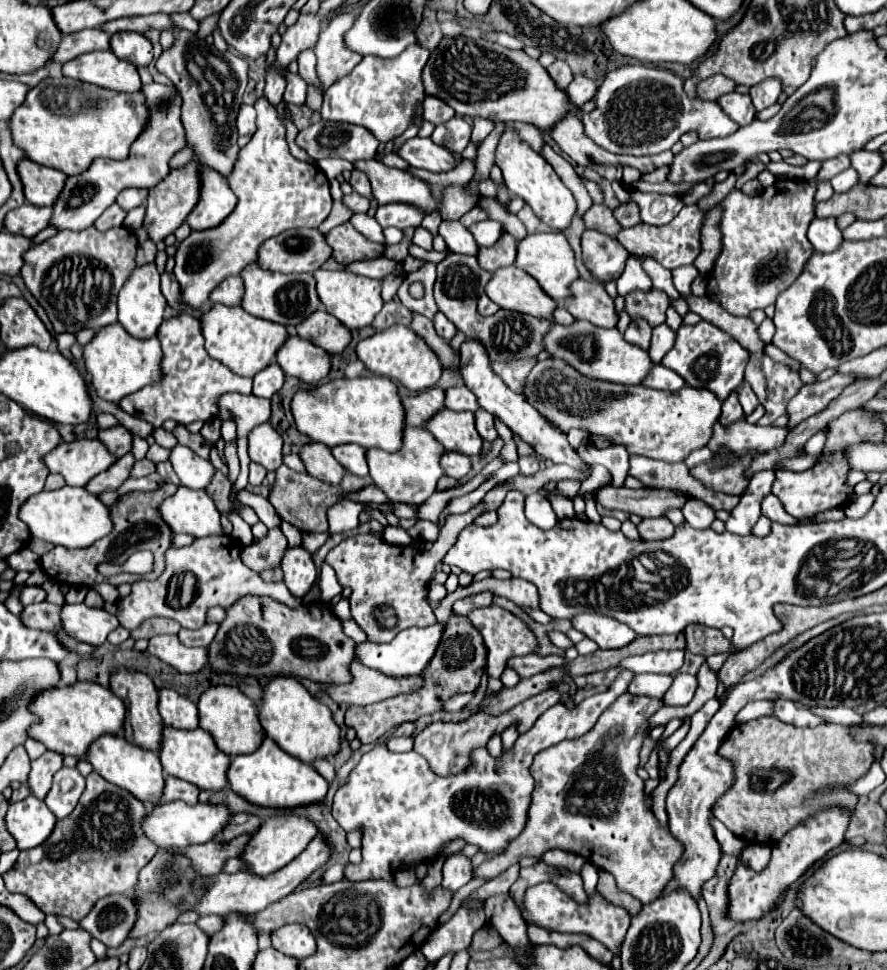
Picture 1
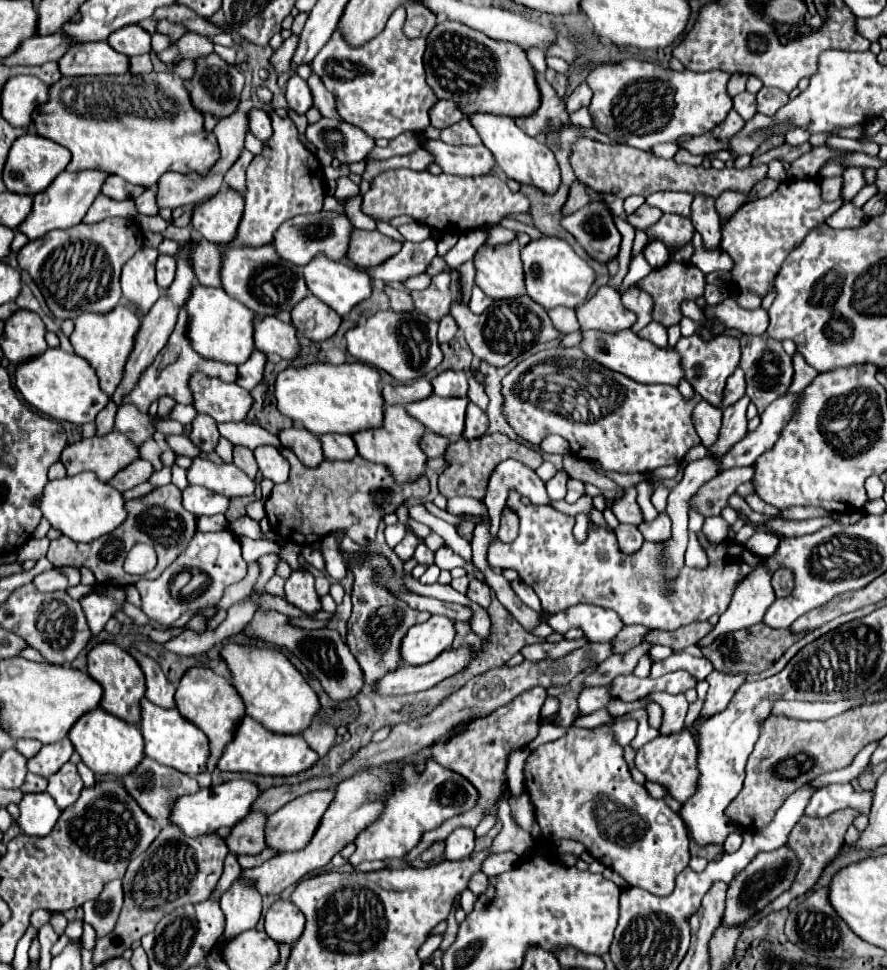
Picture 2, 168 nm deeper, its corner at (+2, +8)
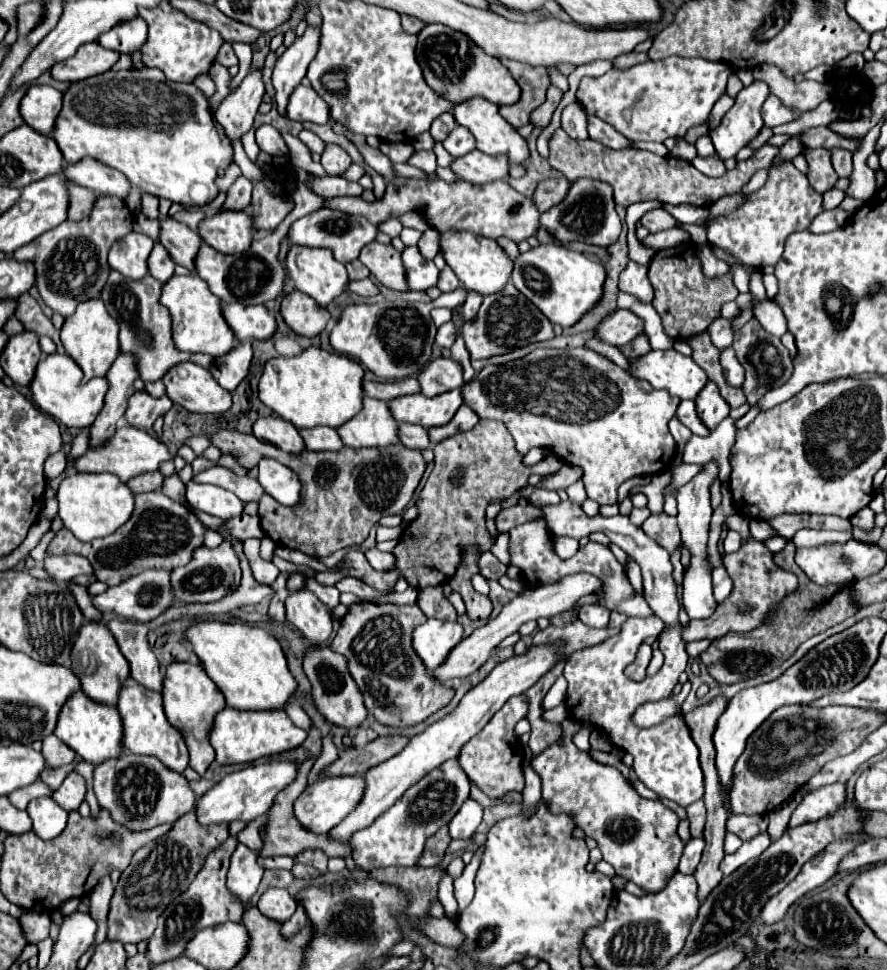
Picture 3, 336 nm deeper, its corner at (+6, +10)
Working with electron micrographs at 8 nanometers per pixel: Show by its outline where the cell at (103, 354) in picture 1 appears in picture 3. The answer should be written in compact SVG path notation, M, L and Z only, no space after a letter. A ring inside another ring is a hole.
M102 299L84 301L84 305L78 305L76 313L64 321L60 337L62 337L62 345L66 353L74 357L74 361L84 371L84 381L90 381L94 377L104 377L110 365L114 363L114 359L120 355L118 323L106 311Z

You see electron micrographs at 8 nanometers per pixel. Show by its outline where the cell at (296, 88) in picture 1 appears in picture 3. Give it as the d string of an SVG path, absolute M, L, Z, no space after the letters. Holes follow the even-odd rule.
M298 85L290 97L288 97L288 107L286 115L292 121L314 121L314 123L328 123L328 105L324 99L318 97L318 93L312 87Z

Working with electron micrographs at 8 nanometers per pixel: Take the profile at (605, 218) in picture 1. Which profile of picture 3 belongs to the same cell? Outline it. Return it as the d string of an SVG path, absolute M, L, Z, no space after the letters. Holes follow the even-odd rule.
M560 177L560 179L544 179L538 185L536 193L534 193L534 203L536 203L538 211L544 213L550 207L554 207L560 201L564 201L566 195L568 195L568 189L570 189L570 181L566 177Z

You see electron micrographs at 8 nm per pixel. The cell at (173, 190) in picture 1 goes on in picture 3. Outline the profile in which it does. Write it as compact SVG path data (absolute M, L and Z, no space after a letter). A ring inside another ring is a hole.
M256 69L250 75L246 75L238 89L232 91L214 111L214 119L224 127L226 137L230 141L242 139L242 135L252 129L254 117L262 103L262 95L264 83L260 71Z

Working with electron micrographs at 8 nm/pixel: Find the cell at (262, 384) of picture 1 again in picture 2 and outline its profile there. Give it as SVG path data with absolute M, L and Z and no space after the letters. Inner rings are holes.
M254 351L248 361L244 361L242 365L238 365L238 379L236 383L242 387L242 389L254 389L260 379L262 379L262 373L264 373L264 363L266 363L266 357L264 353L260 351Z

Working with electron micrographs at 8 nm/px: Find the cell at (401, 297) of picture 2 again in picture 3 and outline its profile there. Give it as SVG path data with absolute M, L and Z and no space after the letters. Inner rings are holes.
M370 279L350 281L348 289L350 289L350 291L354 291L354 293L358 293L358 295L362 295L362 297L374 297L374 295L378 295L378 293L380 293L380 289L378 289Z

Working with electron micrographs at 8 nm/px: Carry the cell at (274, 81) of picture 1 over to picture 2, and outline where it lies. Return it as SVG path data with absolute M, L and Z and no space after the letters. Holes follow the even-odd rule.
M292 35L290 39L286 39L286 41L282 43L282 47L280 47L280 49L276 49L276 51L274 51L272 65L274 65L274 69L276 69L276 73L278 73L278 75L280 75L282 71L288 71L288 69L290 69L290 59L292 59L292 55L294 55L296 47L298 47L298 37L296 37L296 35Z

